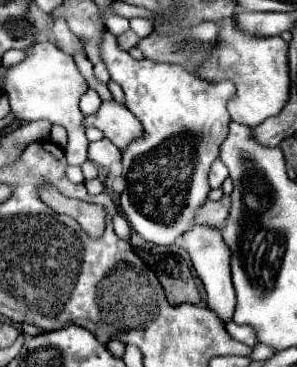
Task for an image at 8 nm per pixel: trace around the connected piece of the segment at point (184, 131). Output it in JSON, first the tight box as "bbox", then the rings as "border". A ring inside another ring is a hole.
{"bbox":[101,31,233,245],"border":[[[107,31],[101,43],[101,57],[125,93],[125,105],[143,125],[143,135],[123,151],[125,189],[119,207],[131,227],[155,245],[173,245],[195,225],[197,209],[211,191],[207,173],[217,155],[225,127],[229,125],[227,101],[233,97],[233,83],[205,83],[179,65],[151,59],[137,61],[123,51]]]}

